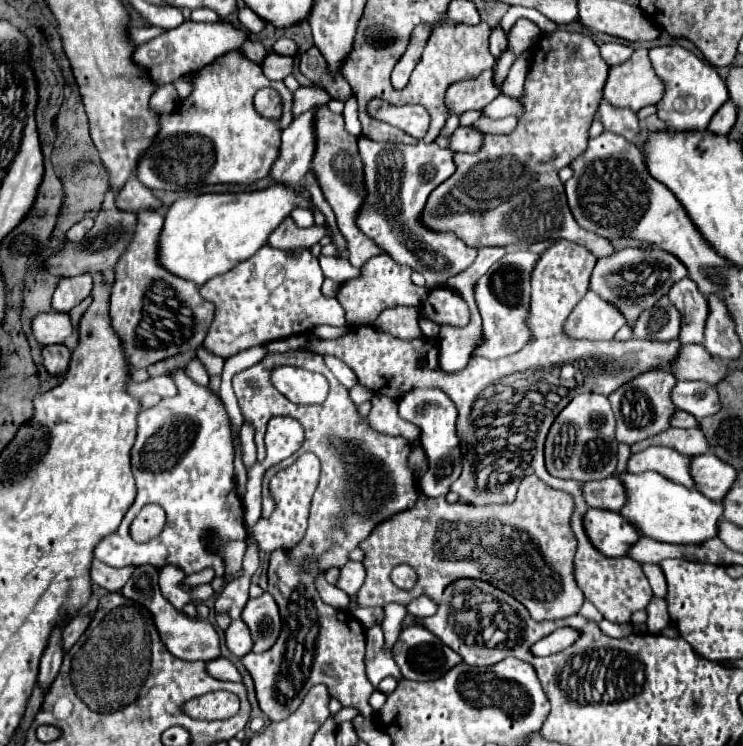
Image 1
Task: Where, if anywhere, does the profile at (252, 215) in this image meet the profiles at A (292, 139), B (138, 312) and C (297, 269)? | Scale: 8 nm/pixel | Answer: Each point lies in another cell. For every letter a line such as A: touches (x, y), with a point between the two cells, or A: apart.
A: touches (283, 184)
B: touches (160, 262)
C: touches (233, 266)

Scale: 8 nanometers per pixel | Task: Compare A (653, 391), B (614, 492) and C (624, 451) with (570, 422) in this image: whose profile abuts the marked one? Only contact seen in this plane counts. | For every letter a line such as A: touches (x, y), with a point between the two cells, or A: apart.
A: touches (614, 418)
B: touches (597, 479)
C: touches (617, 459)

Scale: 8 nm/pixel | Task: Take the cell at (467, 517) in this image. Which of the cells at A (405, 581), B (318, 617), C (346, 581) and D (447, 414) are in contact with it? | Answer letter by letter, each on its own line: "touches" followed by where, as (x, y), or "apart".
A: touches (393, 581)
B: touches (388, 517)
C: touches (364, 577)
D: touches (431, 496)

